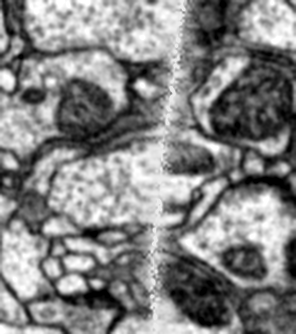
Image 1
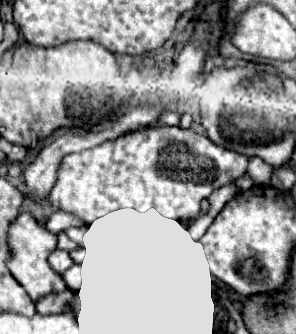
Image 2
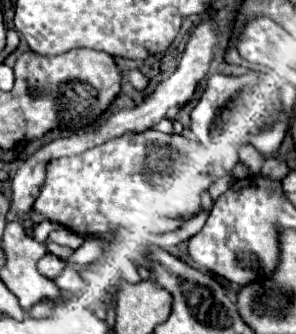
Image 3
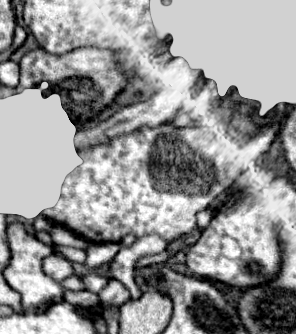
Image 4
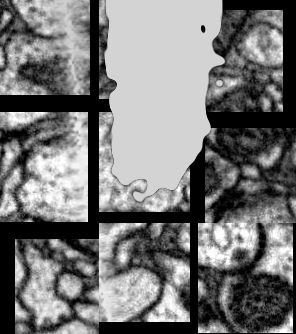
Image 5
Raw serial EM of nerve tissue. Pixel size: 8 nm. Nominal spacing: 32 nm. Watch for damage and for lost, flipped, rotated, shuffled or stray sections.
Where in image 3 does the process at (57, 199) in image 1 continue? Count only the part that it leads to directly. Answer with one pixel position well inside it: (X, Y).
(153, 182)

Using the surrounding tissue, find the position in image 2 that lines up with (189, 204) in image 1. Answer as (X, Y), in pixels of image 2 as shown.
(196, 213)

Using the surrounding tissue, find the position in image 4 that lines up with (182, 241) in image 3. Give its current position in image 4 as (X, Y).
(178, 255)

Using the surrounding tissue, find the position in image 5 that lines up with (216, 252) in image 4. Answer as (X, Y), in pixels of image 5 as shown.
(208, 240)

